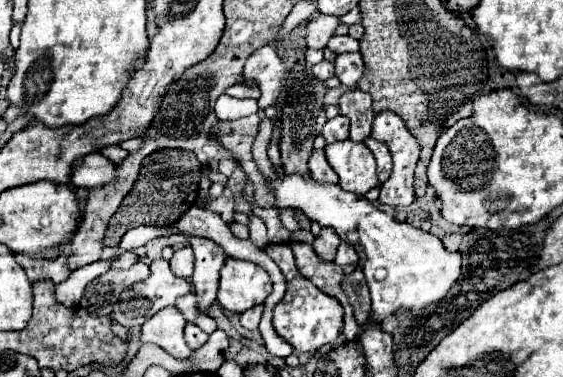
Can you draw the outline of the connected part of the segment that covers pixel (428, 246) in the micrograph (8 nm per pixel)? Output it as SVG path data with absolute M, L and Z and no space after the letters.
M274 165L274 179L268 179L268 183L274 193L272 207L298 209L320 227L334 229L342 241L356 249L372 295L374 323L382 323L384 317L406 307L422 311L440 301L460 277L460 253L446 251L436 235L396 221L392 215L376 209L362 195L348 193L334 183L316 183L314 179L288 175L282 171L282 165Z

